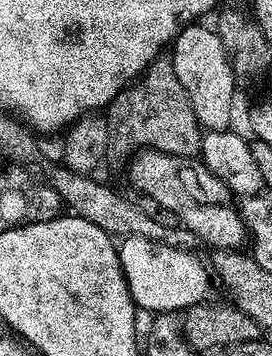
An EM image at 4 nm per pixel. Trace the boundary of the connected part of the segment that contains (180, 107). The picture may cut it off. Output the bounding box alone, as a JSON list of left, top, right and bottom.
[104,55,204,158]

